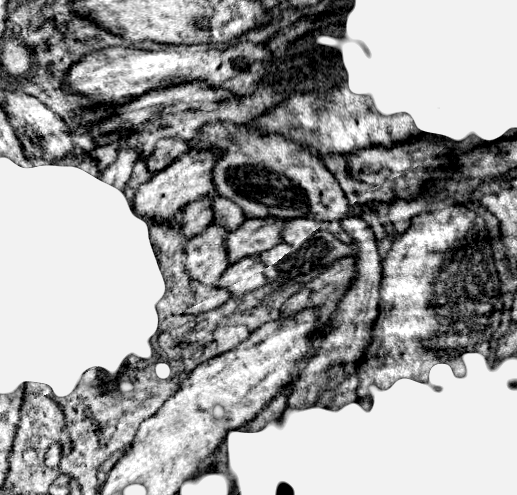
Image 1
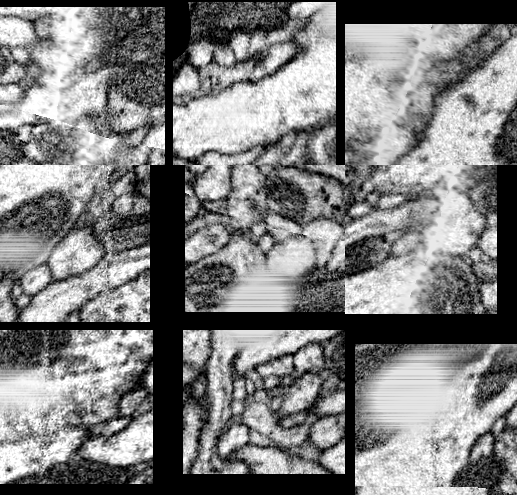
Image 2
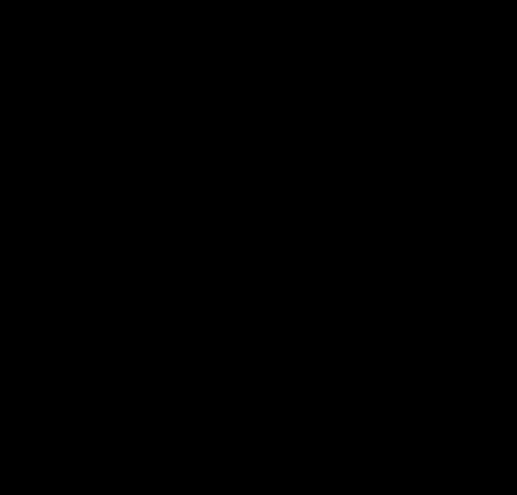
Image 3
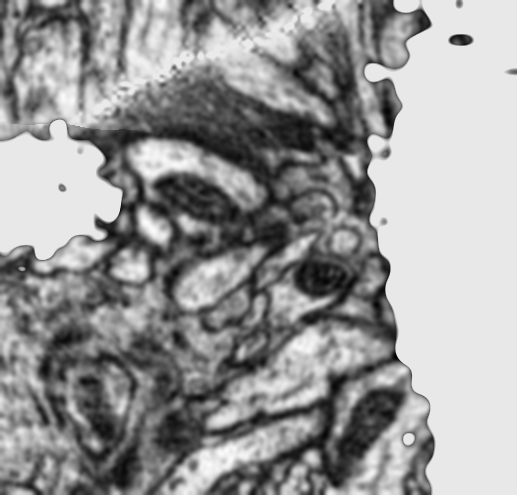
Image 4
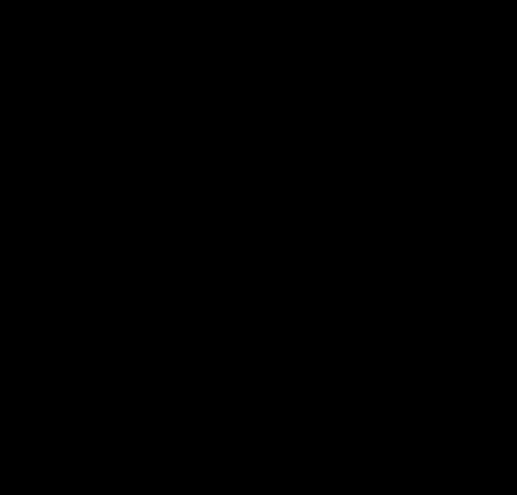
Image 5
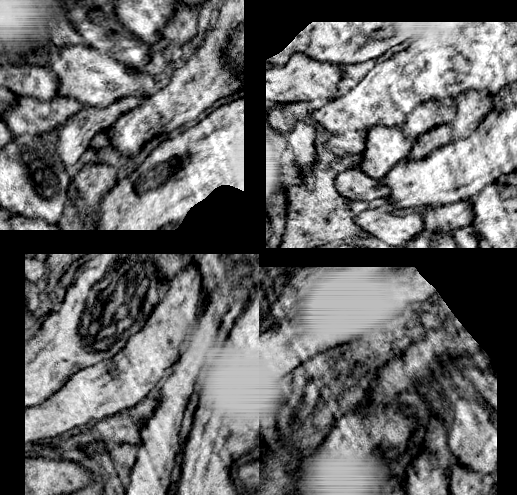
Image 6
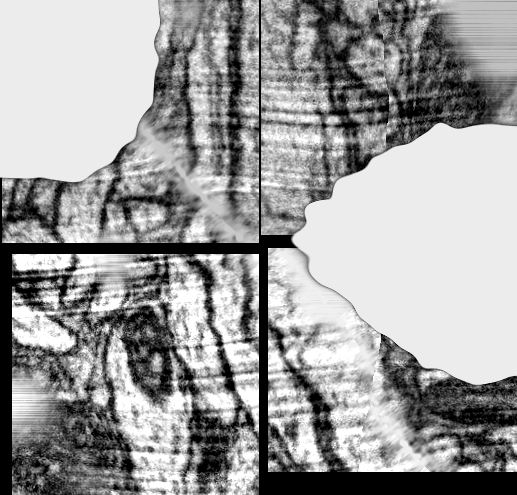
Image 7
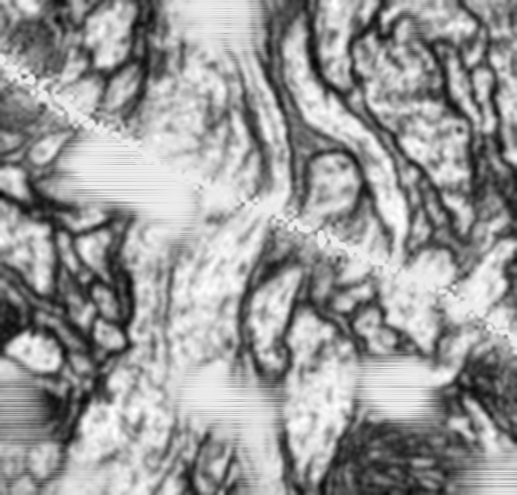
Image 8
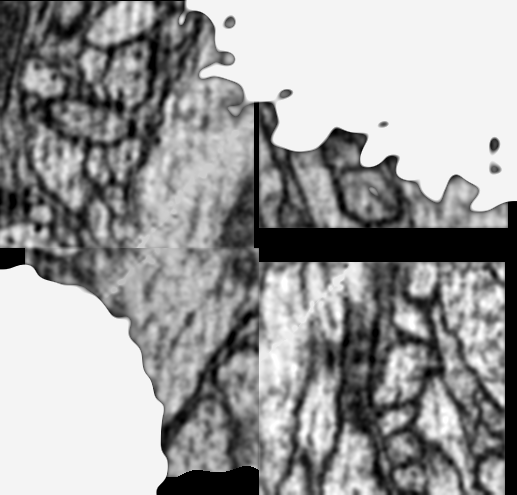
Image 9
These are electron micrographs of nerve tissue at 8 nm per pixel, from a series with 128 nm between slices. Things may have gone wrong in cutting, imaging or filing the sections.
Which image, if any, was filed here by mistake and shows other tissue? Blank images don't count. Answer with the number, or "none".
2

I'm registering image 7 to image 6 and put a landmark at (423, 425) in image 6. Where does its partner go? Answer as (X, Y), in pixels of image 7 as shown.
(311, 14)

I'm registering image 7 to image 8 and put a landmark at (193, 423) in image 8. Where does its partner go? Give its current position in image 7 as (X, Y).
(299, 336)

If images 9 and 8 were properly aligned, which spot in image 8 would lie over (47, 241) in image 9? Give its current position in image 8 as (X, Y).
(34, 346)

